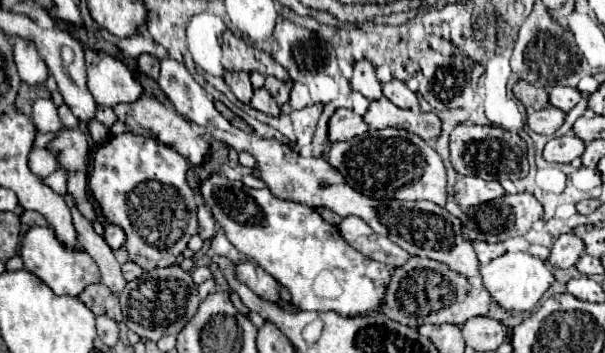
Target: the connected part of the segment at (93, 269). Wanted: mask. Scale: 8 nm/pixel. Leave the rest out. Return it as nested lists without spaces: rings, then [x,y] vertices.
[[[34,226],[24,234],[20,256],[24,260],[24,268],[48,284],[56,296],[78,298],[86,286],[100,282],[100,270],[92,256],[78,246],[66,246],[56,238],[54,230],[46,226]]]

